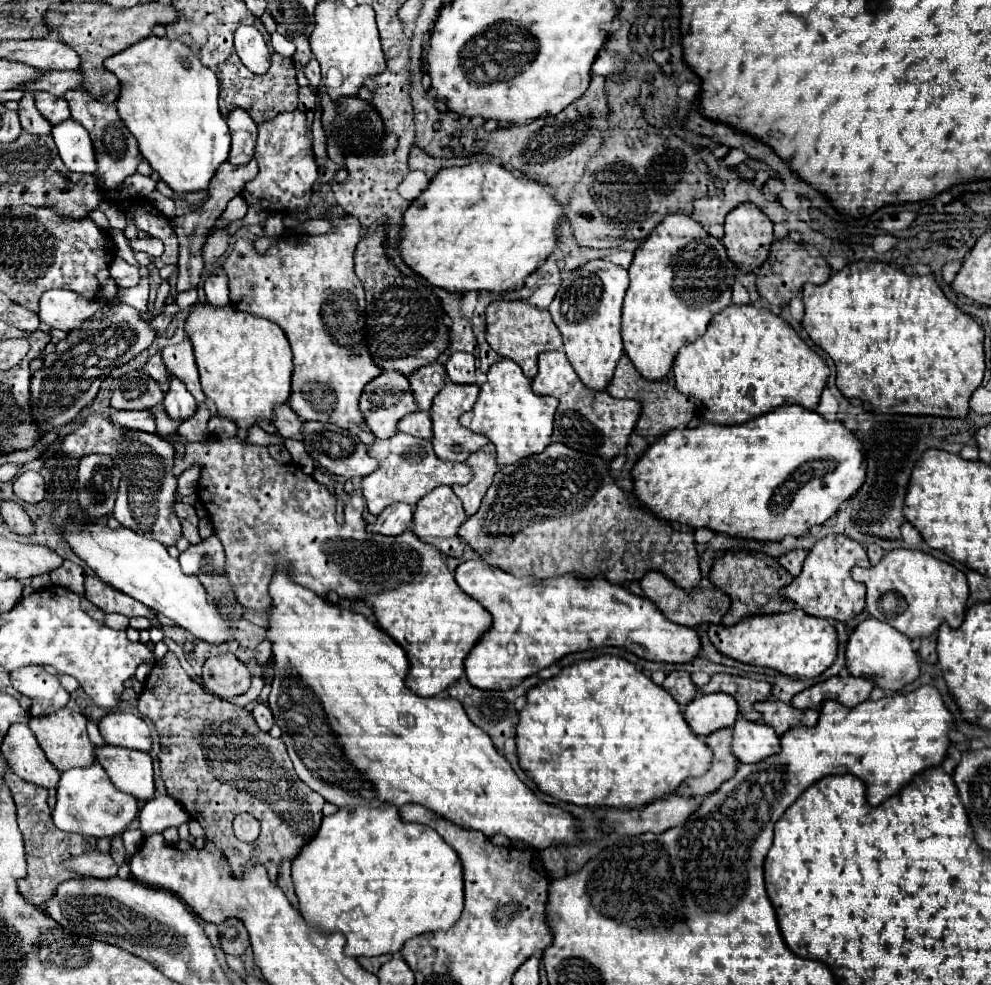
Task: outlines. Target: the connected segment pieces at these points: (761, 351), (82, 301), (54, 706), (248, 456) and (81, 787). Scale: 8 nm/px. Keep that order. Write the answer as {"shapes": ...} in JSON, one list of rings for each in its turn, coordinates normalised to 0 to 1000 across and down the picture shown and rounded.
{"shapes":[[[[736,309],[732,315],[719,321],[713,337],[699,349],[691,349],[679,370],[681,394],[701,406],[703,420],[719,430],[750,430],[790,410],[806,410],[814,416],[822,416],[837,384],[835,368],[818,355],[804,337],[774,313],[762,313],[760,309],[742,311]]],[[[47,294],[39,307],[39,325],[51,333],[72,337],[74,333],[80,333],[98,311],[100,309],[94,303],[84,303],[72,294]]],[[[27,676],[11,682],[11,694],[17,703],[31,709],[31,727],[47,727],[58,723],[70,713],[70,703],[60,694],[58,686],[45,682],[45,678]]],[[[181,439],[175,441],[175,445],[179,449],[183,449],[187,453],[187,459],[185,463],[179,459],[177,461],[177,469],[175,469],[175,481],[181,483],[185,477],[191,477],[193,473],[201,473],[203,475],[203,483],[201,483],[201,506],[205,510],[205,514],[209,516],[211,520],[211,526],[215,530],[215,536],[217,536],[217,544],[223,548],[225,556],[227,556],[227,562],[229,562],[229,587],[231,591],[235,593],[237,597],[237,603],[241,607],[241,611],[247,615],[247,617],[253,617],[253,619],[271,619],[273,617],[273,607],[271,607],[271,601],[269,601],[269,595],[273,591],[273,585],[277,581],[277,577],[284,577],[284,575],[290,575],[296,589],[300,589],[300,593],[304,595],[310,595],[312,599],[320,601],[322,605],[330,605],[332,599],[338,599],[342,605],[352,605],[352,607],[364,607],[372,617],[376,617],[378,625],[380,625],[380,631],[382,636],[409,660],[411,664],[411,670],[413,670],[413,682],[411,682],[411,688],[409,688],[409,694],[413,701],[417,701],[419,705],[423,707],[439,707],[447,701],[451,701],[457,692],[461,692],[465,686],[467,686],[467,670],[469,666],[473,664],[473,660],[481,654],[481,650],[485,648],[487,642],[491,642],[491,638],[495,638],[495,625],[491,623],[491,619],[479,611],[477,607],[473,607],[459,591],[457,583],[453,581],[451,573],[449,573],[449,566],[443,558],[439,558],[437,554],[425,550],[415,538],[409,538],[405,544],[397,544],[397,546],[391,546],[391,544],[384,544],[384,542],[372,542],[368,538],[368,528],[364,524],[364,506],[362,504],[354,504],[348,512],[348,532],[340,532],[338,528],[339,521],[339,506],[338,503],[330,497],[330,493],[322,491],[318,485],[310,483],[308,479],[304,479],[302,473],[298,471],[280,471],[267,453],[257,453],[257,451],[245,451],[245,447],[241,447],[239,443],[237,445],[211,445],[211,447],[205,447],[205,449],[191,449],[187,447]]],[[[96,774],[88,780],[72,780],[62,786],[58,798],[58,816],[53,820],[53,835],[64,845],[76,845],[94,851],[118,849],[138,828],[138,812],[122,802],[116,802],[108,784]]]]}

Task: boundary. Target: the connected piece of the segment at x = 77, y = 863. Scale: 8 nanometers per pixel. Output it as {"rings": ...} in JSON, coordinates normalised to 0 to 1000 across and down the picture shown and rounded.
{"rings":[[[92,863],[86,867],[80,867],[76,871],[66,873],[66,881],[78,887],[94,889],[94,891],[112,891],[118,887],[118,877],[114,875],[110,865]]]}

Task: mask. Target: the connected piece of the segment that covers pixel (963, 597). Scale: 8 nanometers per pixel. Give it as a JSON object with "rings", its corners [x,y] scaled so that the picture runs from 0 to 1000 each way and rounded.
{"rings":[[[899,558],[885,575],[861,577],[861,589],[875,595],[875,621],[901,636],[917,650],[935,648],[950,634],[968,638],[974,627],[974,613],[978,605],[976,587],[964,575],[941,566],[939,562],[927,558]]]}

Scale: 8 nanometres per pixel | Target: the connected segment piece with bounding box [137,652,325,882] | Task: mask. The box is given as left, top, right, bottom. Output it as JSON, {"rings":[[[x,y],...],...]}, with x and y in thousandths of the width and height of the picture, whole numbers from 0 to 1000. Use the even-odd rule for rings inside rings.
{"rings":[[[169,662],[162,672],[158,670],[154,674],[152,684],[146,690],[144,707],[140,707],[138,719],[146,729],[156,735],[158,745],[162,749],[160,776],[169,806],[187,820],[191,830],[203,837],[207,849],[225,863],[239,889],[249,877],[267,877],[271,891],[277,895],[282,877],[286,873],[296,873],[302,867],[302,861],[310,857],[316,847],[320,847],[322,837],[326,832],[324,820],[328,816],[326,808],[322,808],[308,794],[302,792],[290,768],[286,751],[273,749],[269,743],[261,741],[251,721],[207,703],[185,682],[175,662]],[[243,824],[251,824],[263,835],[263,847],[257,855],[243,855],[235,847],[233,835]]]}

